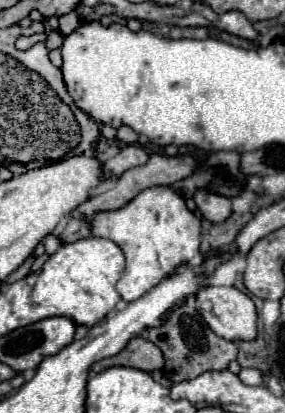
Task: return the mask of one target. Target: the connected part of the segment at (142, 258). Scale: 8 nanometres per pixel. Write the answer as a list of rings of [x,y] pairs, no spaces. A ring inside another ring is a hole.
[[[170,186],[151,187],[146,189],[146,199],[142,199],[142,193],[138,197],[138,201],[132,199],[122,209],[96,213],[92,221],[92,235],[114,241],[126,257],[126,269],[116,283],[116,289],[128,303],[140,299],[146,291],[176,271],[180,263],[194,261],[201,244],[201,220],[188,211],[184,198],[178,197]],[[136,211],[144,213],[142,221],[146,223],[136,223],[140,219],[136,217]]]

